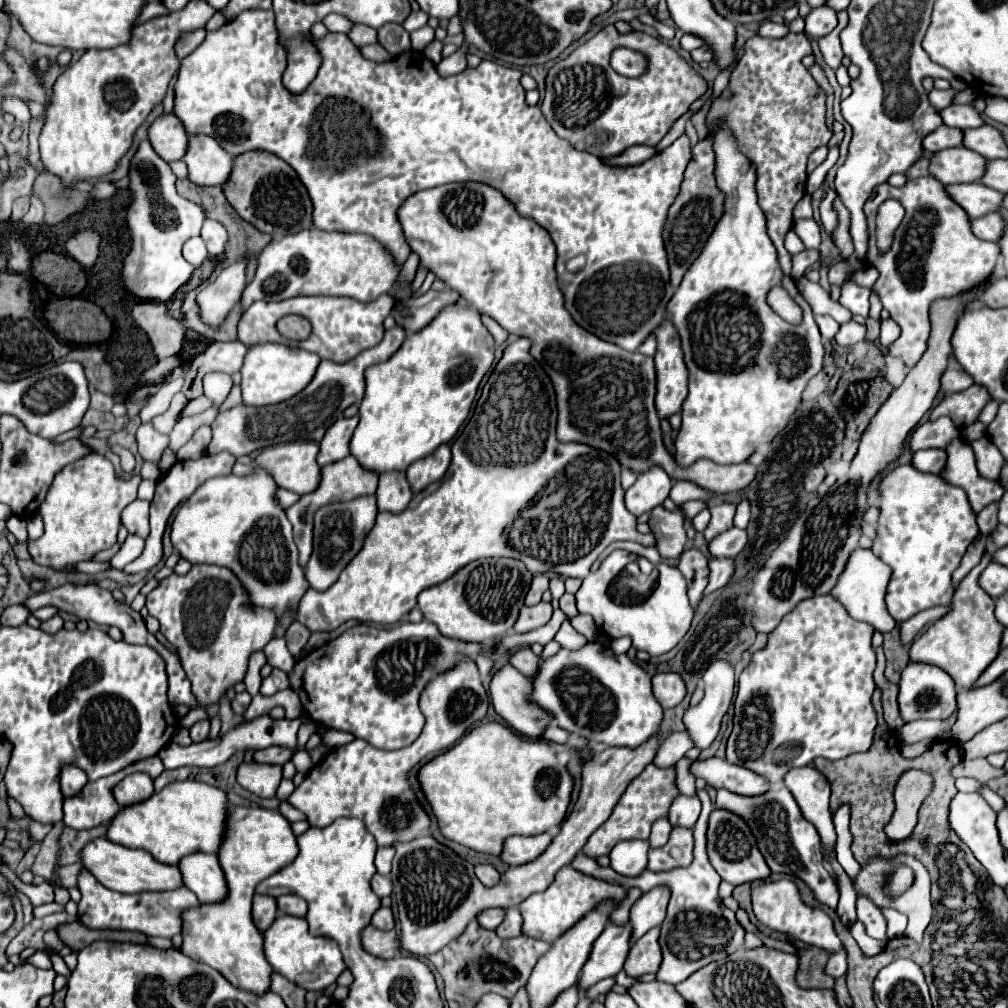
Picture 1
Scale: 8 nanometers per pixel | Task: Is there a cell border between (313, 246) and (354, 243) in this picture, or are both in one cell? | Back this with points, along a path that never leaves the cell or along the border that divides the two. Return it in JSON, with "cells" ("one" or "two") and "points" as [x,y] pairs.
{"cells":"one","points":[[334,243]]}

